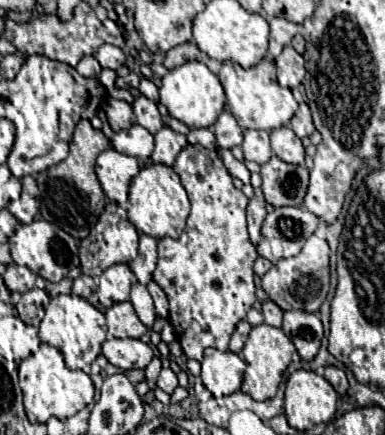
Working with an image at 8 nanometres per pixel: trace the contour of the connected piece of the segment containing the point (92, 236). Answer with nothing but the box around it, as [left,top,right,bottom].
[79,202,137,276]

